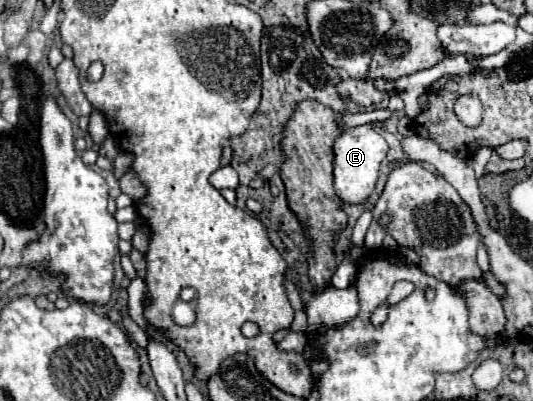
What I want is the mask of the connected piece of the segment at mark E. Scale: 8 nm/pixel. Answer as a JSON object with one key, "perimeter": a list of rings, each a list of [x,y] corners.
{"perimeter":[[[357,126],[357,128],[349,128],[345,130],[335,146],[333,146],[333,154],[335,154],[335,194],[347,202],[347,204],[361,204],[365,202],[371,192],[375,190],[377,184],[377,176],[379,176],[379,166],[383,162],[383,158],[387,156],[389,146],[385,142],[385,138],[373,130],[373,126]]]}

